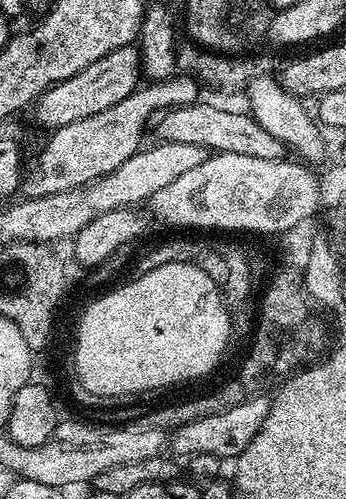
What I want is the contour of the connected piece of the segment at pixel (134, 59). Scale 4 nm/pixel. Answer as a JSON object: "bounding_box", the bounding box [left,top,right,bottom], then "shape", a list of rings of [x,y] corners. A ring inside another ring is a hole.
{"bounding_box":[32,45,143,133],"shape":[[[130,45],[111,49],[107,57],[99,57],[99,61],[91,61],[87,69],[75,73],[75,77],[67,77],[61,83],[48,87],[41,96],[32,104],[33,119],[41,127],[46,127],[46,132],[52,133],[63,125],[71,125],[71,121],[83,121],[83,117],[91,117],[91,113],[103,113],[103,109],[111,109],[111,105],[119,105],[123,97],[127,97],[143,83],[143,68],[141,66],[141,53],[136,46]]]}

